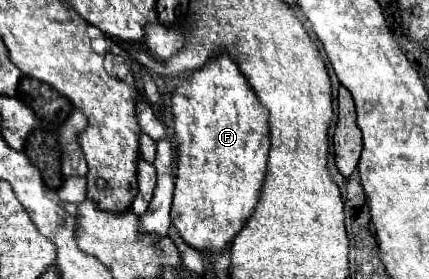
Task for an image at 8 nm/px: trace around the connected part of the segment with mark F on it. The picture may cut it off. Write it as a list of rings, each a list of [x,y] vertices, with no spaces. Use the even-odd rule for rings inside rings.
[[[216,53],[172,93],[178,141],[172,225],[198,251],[222,251],[258,203],[268,161],[268,113],[228,53]]]

